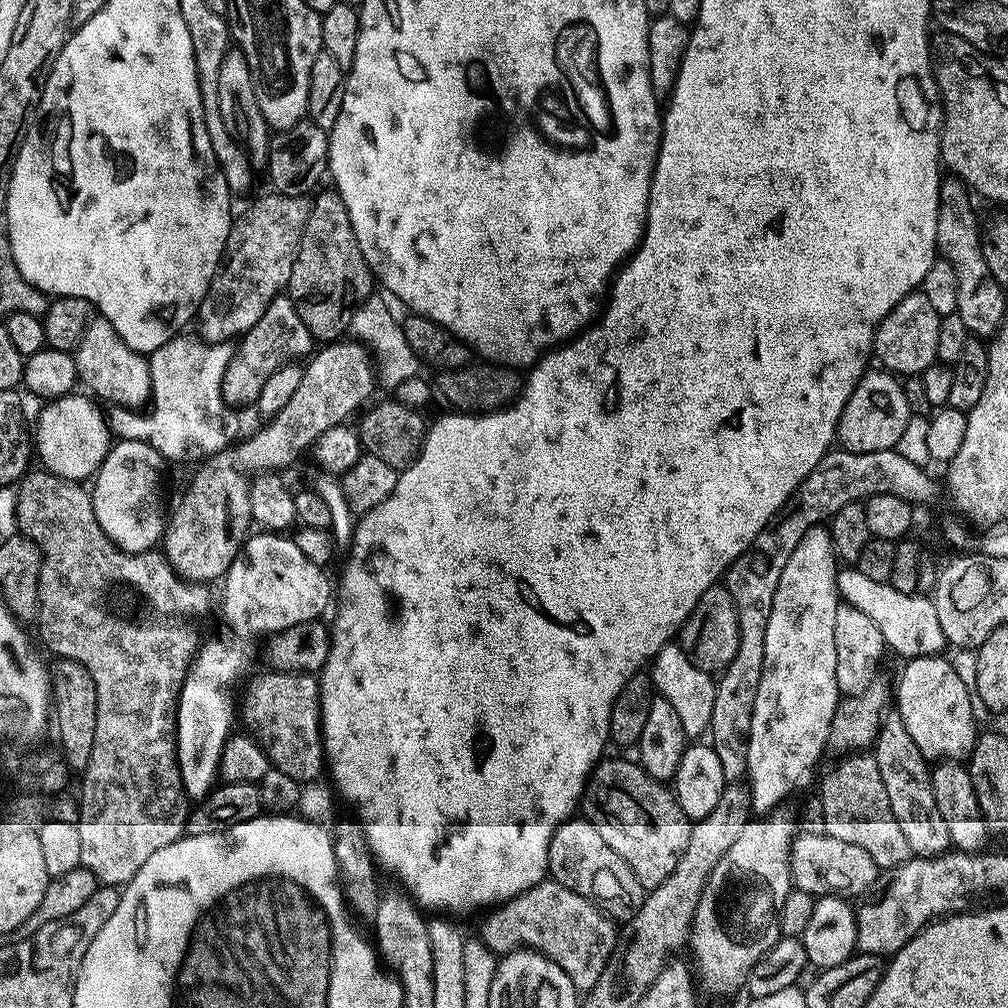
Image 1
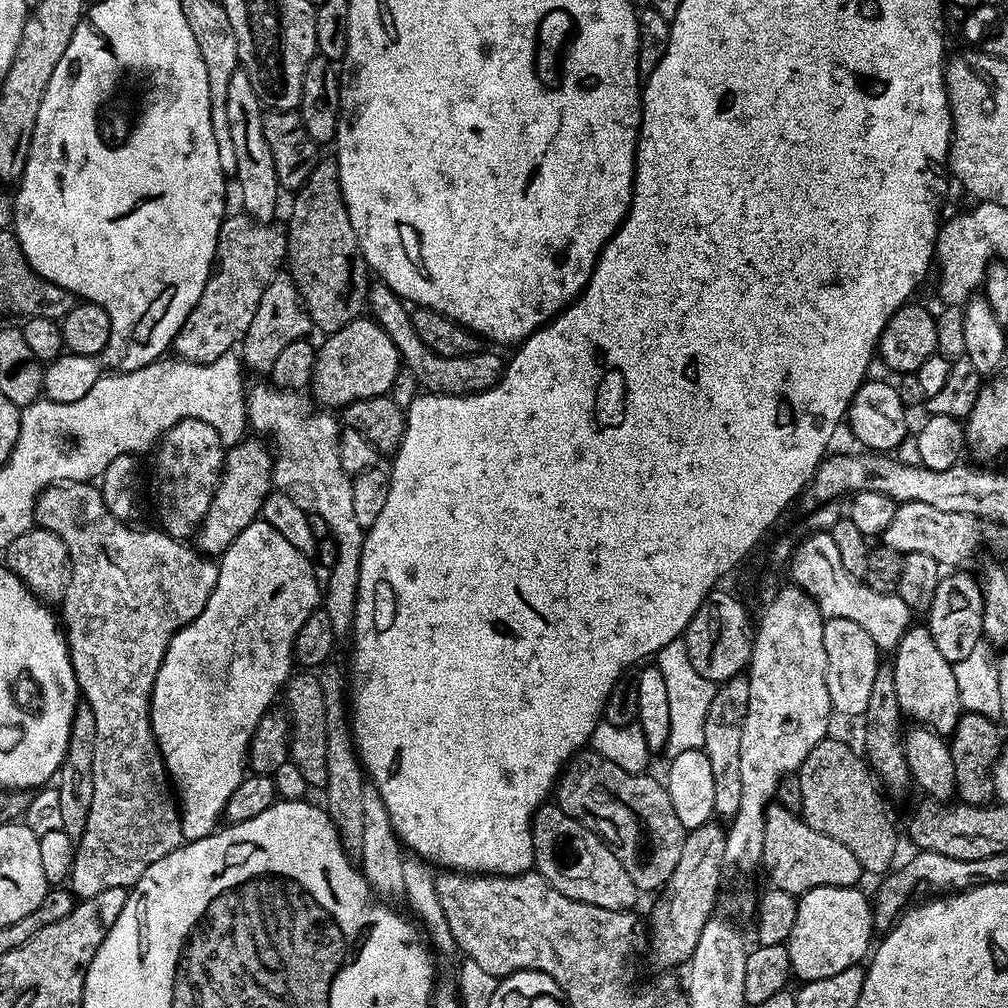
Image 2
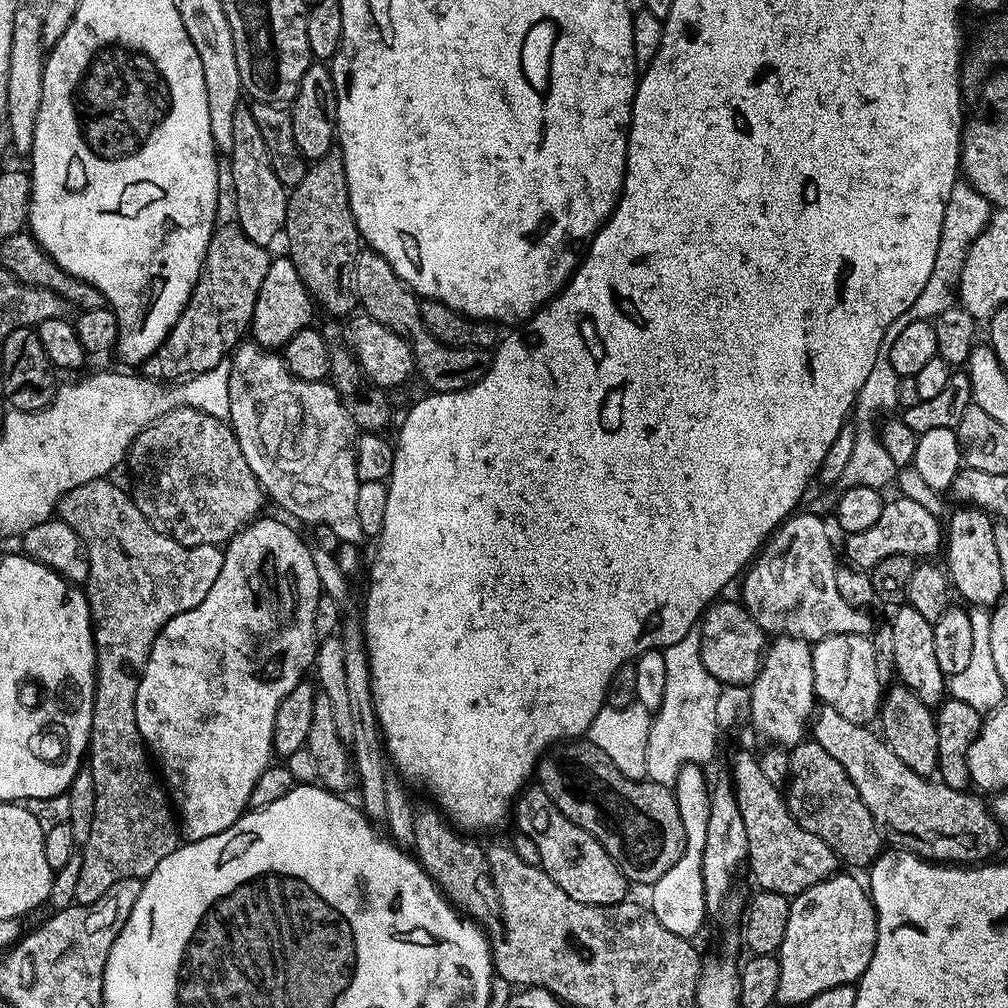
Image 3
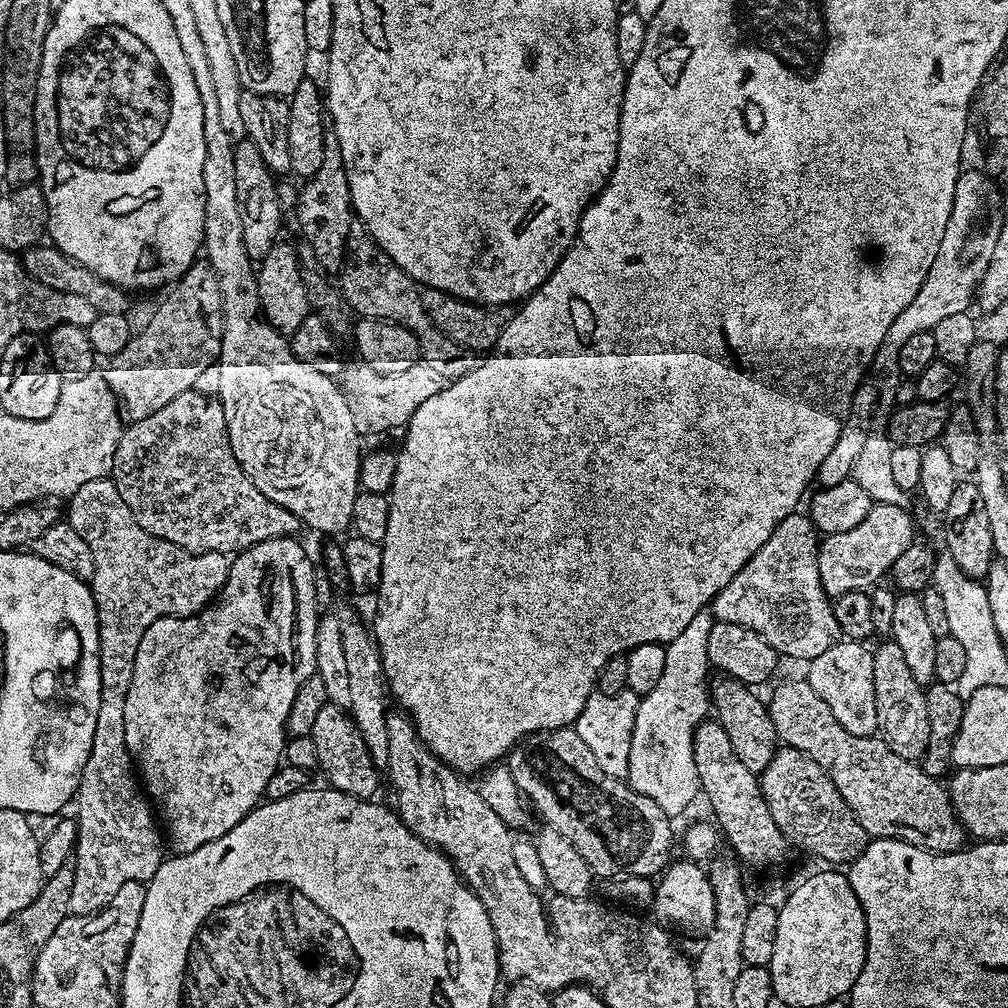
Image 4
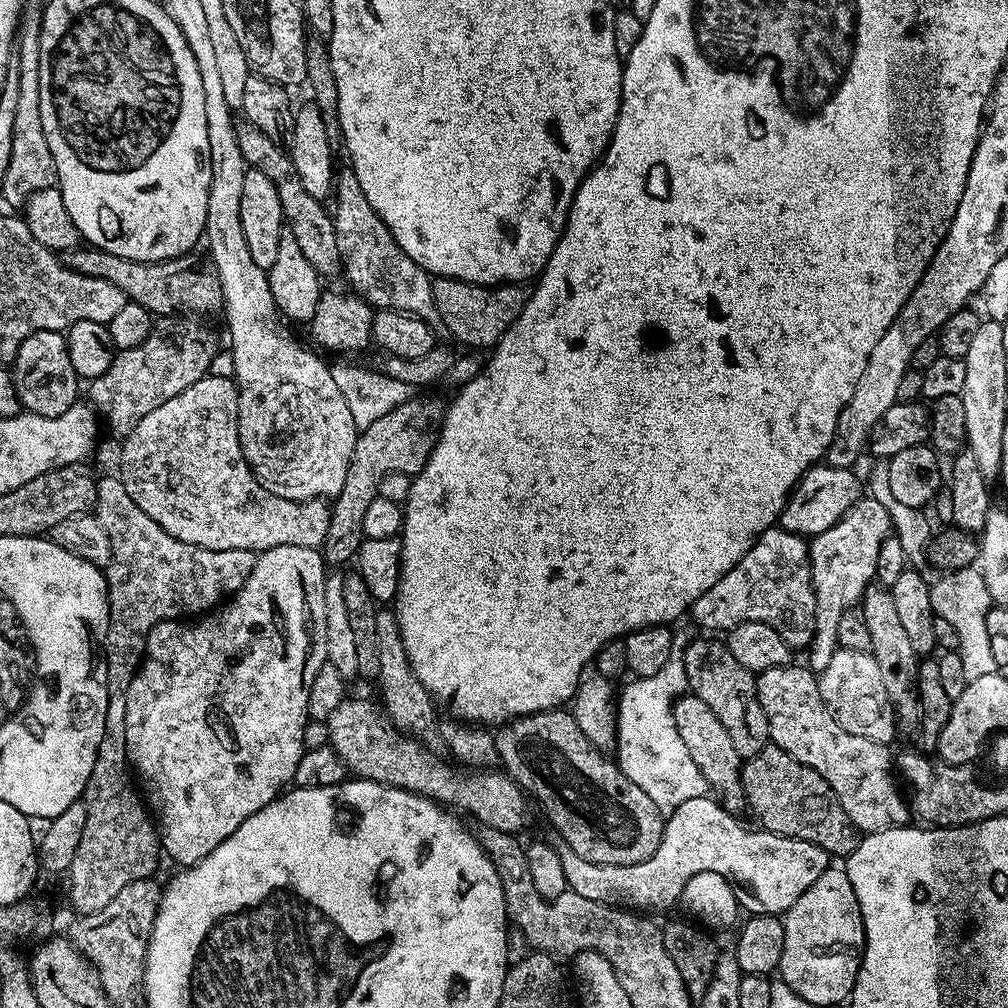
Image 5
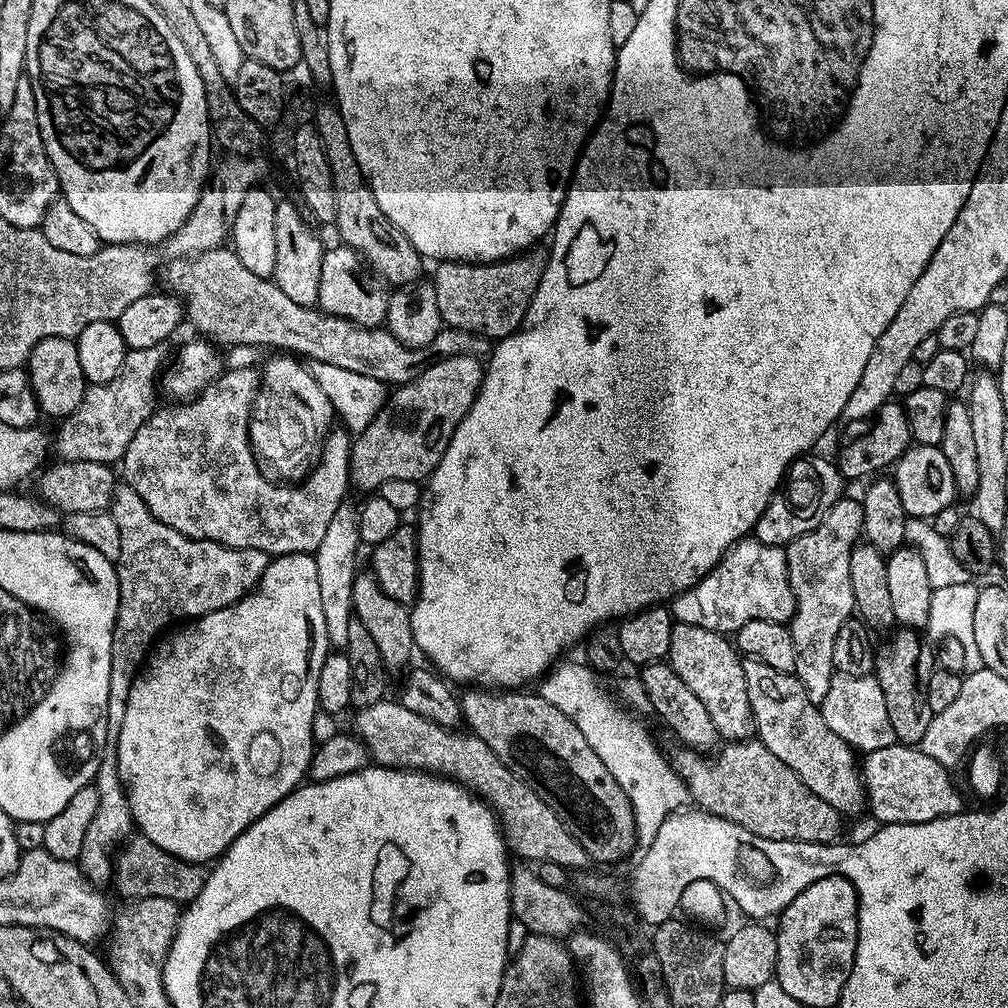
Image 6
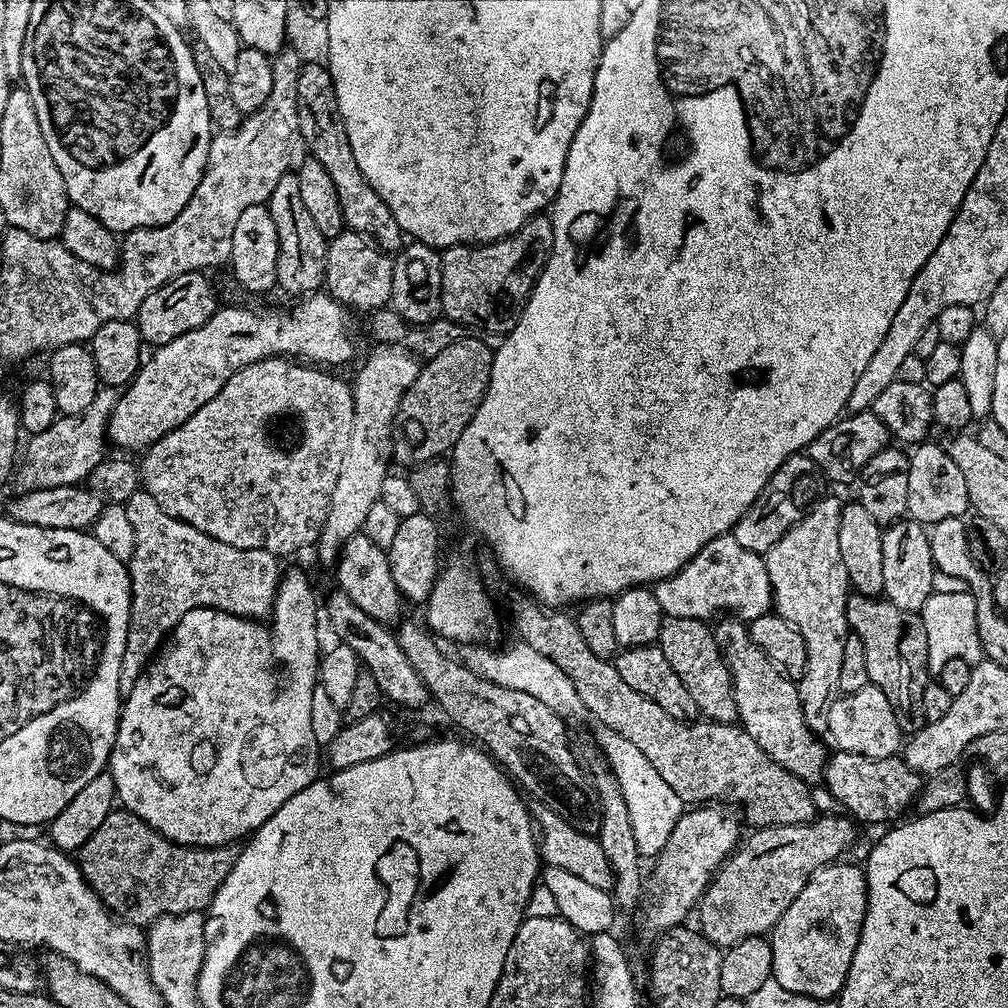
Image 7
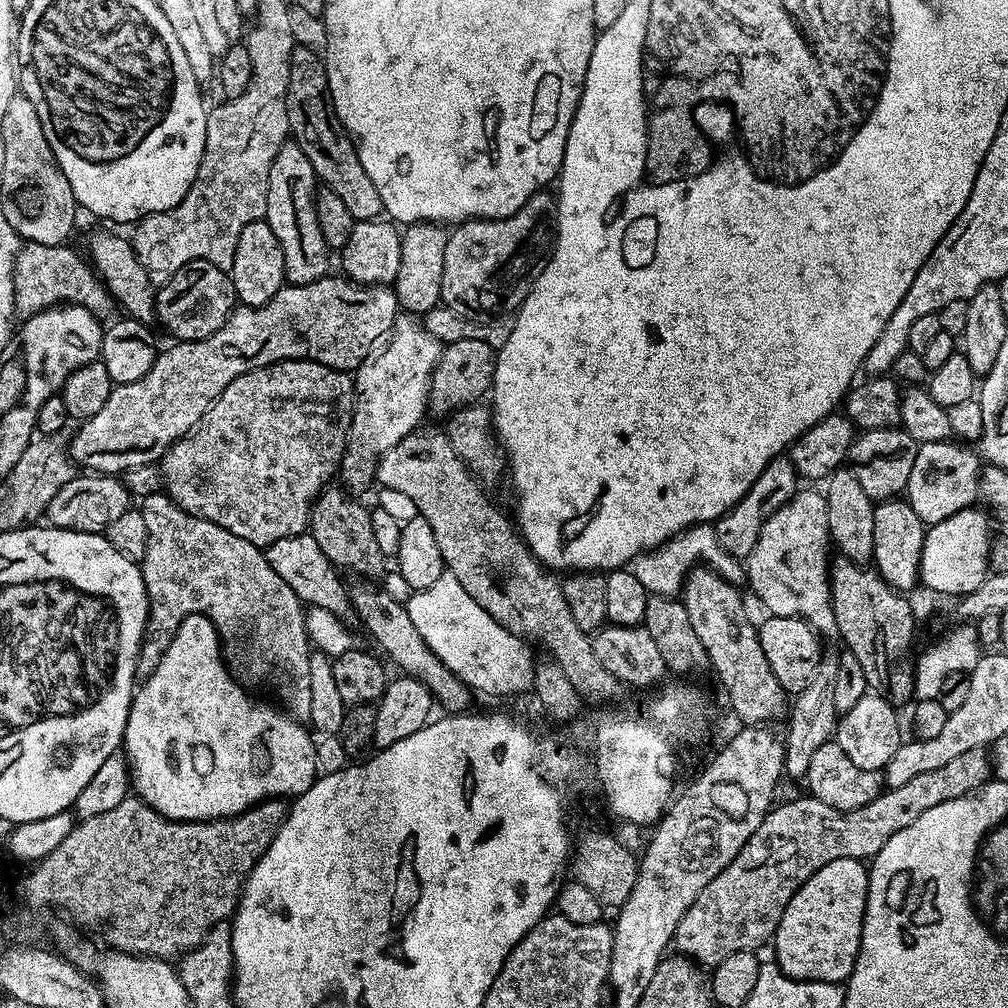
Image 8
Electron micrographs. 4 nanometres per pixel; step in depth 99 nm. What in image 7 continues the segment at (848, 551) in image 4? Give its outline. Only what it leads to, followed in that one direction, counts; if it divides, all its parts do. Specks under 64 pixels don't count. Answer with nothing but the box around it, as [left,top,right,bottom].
[763,495,850,734]

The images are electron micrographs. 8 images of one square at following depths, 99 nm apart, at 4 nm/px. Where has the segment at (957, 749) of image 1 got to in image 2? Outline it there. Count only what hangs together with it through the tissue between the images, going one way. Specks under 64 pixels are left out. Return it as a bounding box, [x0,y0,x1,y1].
[891,626,962,734]

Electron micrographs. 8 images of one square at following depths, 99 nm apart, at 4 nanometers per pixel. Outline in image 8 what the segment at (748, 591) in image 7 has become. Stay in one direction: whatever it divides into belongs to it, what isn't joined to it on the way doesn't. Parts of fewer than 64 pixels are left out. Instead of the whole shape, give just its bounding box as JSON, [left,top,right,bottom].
[630,524,742,597]

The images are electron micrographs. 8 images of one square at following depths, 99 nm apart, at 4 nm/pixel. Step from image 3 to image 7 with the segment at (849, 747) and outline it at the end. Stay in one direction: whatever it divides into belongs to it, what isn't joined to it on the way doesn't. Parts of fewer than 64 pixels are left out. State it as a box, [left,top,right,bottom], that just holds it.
[714,618,830,786]

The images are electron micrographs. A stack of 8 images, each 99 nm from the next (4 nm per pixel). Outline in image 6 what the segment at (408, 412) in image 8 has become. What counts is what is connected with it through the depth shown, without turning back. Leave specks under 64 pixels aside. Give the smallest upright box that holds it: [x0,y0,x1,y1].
[314,503,360,650]

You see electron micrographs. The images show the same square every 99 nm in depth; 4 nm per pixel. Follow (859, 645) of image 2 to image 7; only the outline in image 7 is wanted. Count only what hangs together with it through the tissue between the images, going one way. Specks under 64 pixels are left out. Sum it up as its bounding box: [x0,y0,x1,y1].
[827,683,902,758]

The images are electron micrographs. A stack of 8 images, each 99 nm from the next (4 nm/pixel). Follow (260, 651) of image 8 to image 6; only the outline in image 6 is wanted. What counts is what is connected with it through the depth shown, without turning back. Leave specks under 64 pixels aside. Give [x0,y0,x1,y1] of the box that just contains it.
[78,482,270,886]

